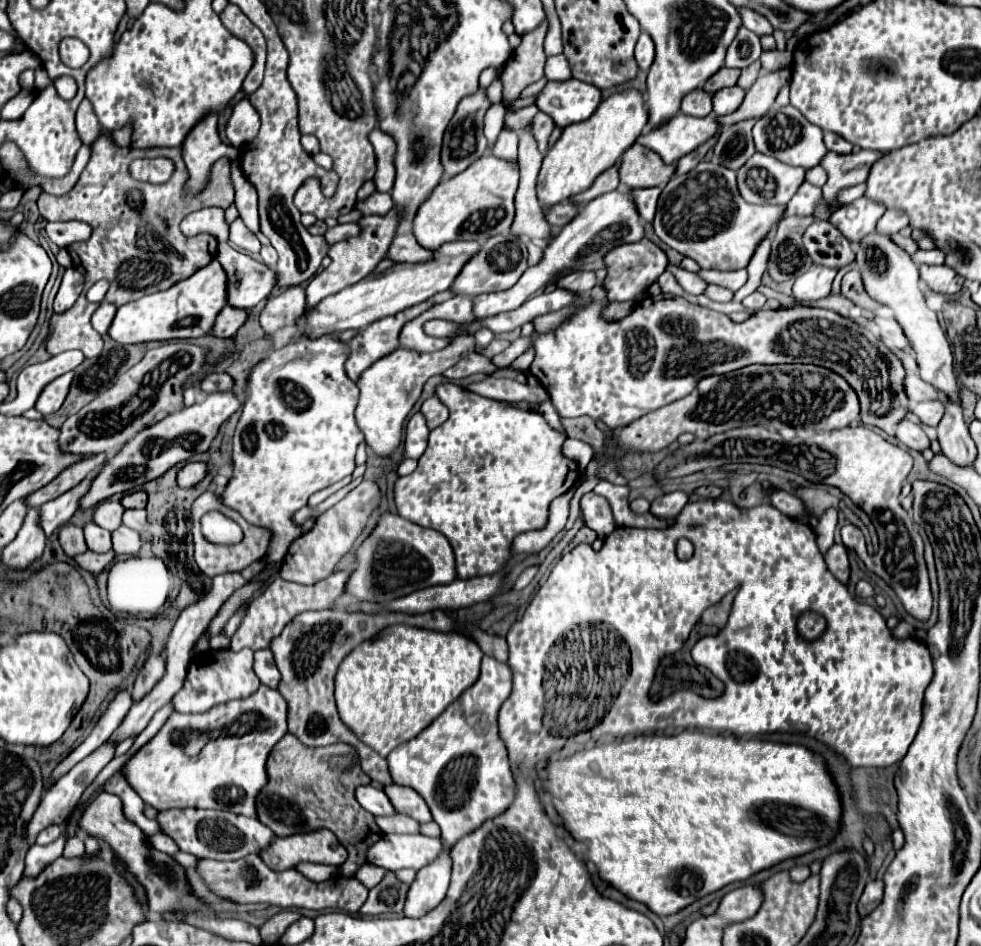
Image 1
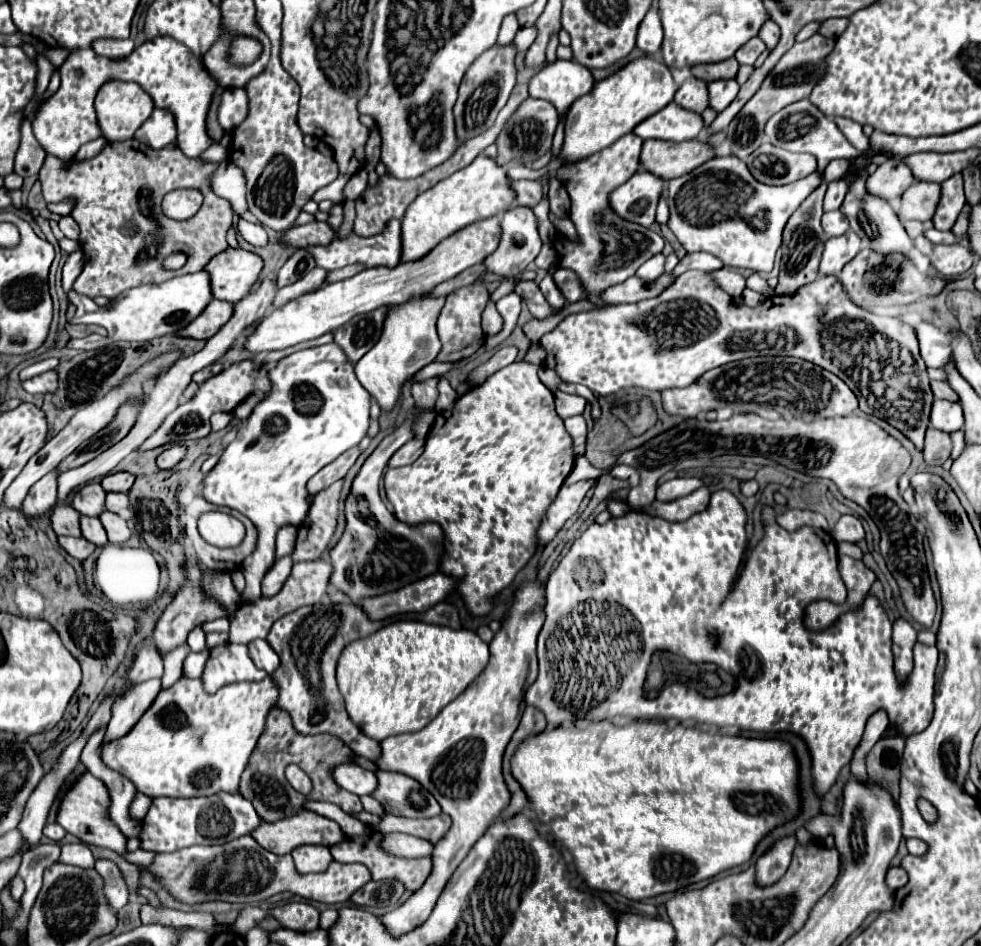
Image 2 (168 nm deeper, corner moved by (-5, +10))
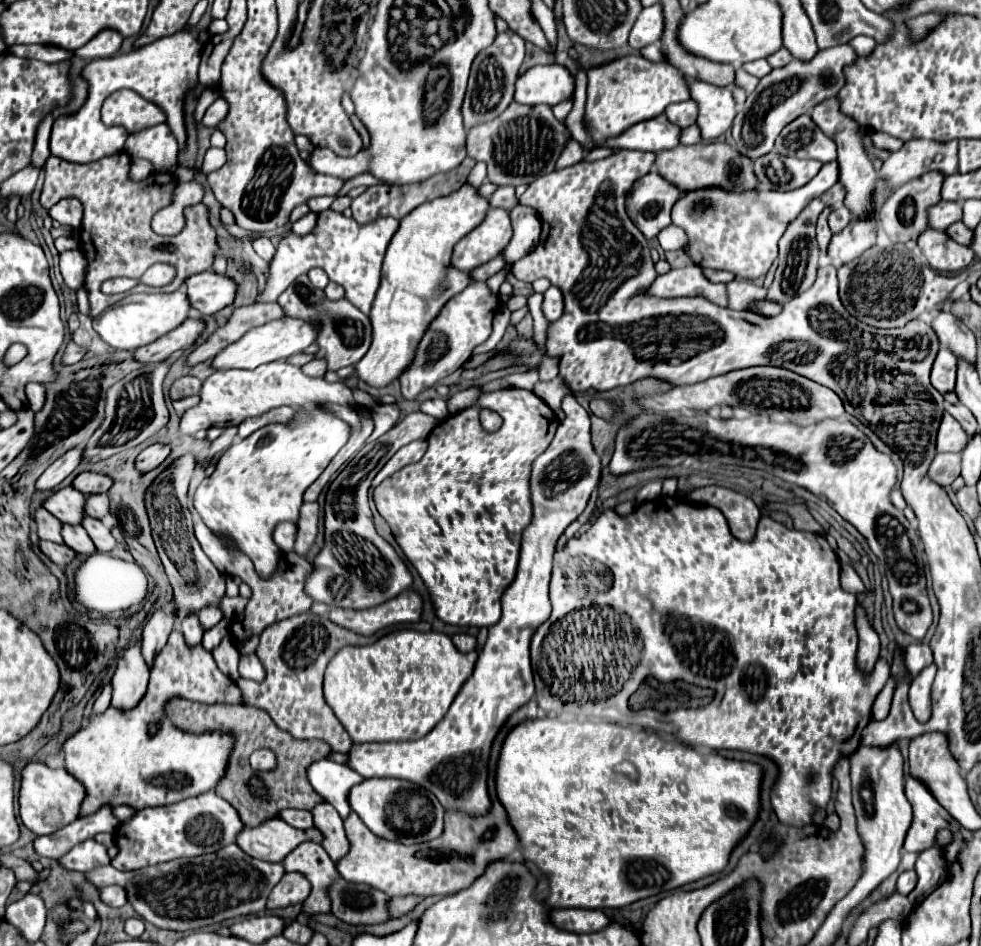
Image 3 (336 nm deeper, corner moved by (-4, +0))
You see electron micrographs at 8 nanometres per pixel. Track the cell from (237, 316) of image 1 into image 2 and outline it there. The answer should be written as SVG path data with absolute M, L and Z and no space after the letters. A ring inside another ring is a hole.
M213 299L207 309L203 309L203 313L199 317L195 317L195 321L191 321L191 325L185 325L183 329L179 329L179 337L187 337L187 339L211 339L213 333L217 333L231 317L233 313L233 305Z

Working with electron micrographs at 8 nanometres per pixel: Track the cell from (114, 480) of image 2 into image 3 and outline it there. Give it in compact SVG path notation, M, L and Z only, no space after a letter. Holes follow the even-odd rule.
M80 473L72 485L84 495L96 495L96 493L106 493L112 487L112 479L96 473Z

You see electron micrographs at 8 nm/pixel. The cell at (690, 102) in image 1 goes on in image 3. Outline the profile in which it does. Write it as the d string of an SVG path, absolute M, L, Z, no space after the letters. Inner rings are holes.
M688 99L688 101L674 103L674 105L666 107L664 113L666 113L666 117L668 117L672 123L680 125L682 129L686 129L686 127L690 127L690 125L696 123L696 117L698 117L698 105L696 105L694 99Z

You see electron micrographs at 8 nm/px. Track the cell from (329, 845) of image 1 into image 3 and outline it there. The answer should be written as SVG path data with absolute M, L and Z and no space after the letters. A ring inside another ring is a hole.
M278 817L268 819L262 827L244 827L236 839L238 847L250 857L278 863L304 841L322 843L322 833L318 829L296 829Z

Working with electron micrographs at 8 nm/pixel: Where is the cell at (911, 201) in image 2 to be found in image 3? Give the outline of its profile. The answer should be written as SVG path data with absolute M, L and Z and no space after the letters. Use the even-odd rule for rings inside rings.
M938 201L936 205L928 207L928 227L936 231L944 231L950 223L958 221L962 217L962 209L954 201Z

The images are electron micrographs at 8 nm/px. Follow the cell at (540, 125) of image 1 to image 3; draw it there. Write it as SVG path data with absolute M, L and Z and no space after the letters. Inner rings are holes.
M510 103L510 107L494 119L494 123L484 123L468 131L466 147L468 157L484 161L488 165L488 179L496 185L522 185L532 183L538 175L554 171L554 163L564 147L568 129L552 115L552 107L546 105L520 105Z

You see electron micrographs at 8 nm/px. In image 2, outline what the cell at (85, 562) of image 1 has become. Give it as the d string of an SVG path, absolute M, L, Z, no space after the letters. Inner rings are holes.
M57 537L57 543L75 559L83 561L87 559L93 551L95 551L95 545L91 545L89 541L85 541L83 537L75 539L75 537Z

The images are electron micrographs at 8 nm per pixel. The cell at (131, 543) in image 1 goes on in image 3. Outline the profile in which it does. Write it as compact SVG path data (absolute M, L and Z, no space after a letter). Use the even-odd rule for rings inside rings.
M86 517L86 519L82 521L82 527L90 533L90 537L92 537L92 541L94 541L94 545L96 545L98 551L102 551L102 553L110 553L110 551L116 547L116 539L112 537L110 529L104 527L98 519L94 519L94 517Z

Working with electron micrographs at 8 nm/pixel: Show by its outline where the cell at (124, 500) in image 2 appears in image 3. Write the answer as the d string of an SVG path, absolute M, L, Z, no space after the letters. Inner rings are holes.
M92 495L88 497L88 503L86 503L86 513L94 519L102 519L104 515L110 513L110 501L108 501L108 495Z

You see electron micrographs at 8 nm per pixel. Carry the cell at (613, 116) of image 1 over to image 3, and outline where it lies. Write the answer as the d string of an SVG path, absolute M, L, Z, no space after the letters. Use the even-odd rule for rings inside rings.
M628 55L604 67L588 71L588 99L584 111L584 129L596 147L604 147L608 139L622 135L632 125L658 117L670 103L690 99L684 75L668 63L650 63L644 57Z

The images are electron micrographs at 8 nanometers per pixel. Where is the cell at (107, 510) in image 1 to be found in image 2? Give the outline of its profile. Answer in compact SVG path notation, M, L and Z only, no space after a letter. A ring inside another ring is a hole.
M91 481L77 489L71 499L71 507L87 517L99 517L99 513L105 509L105 491L99 485L99 481Z

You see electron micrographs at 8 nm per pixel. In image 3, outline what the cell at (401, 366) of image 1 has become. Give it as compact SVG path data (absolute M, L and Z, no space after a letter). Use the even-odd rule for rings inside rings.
M464 183L450 195L428 201L410 211L390 241L382 267L382 283L374 299L370 321L374 327L372 345L356 365L356 375L368 387L386 387L408 369L416 357L420 339L442 307L458 295L468 283L468 273L450 267L452 247L476 229L490 209L490 201L478 193L478 187Z

